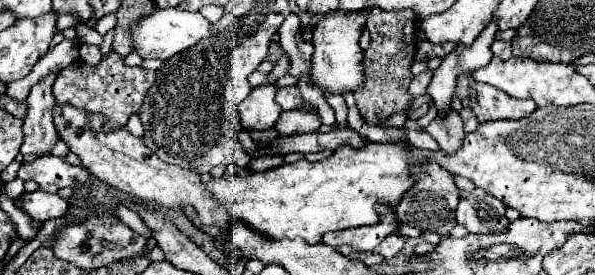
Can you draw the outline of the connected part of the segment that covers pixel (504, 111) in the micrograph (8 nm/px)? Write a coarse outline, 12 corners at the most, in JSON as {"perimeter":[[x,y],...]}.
{"perimeter":[[470,73],[458,77],[456,95],[480,123],[522,119],[534,101],[514,99]]}

